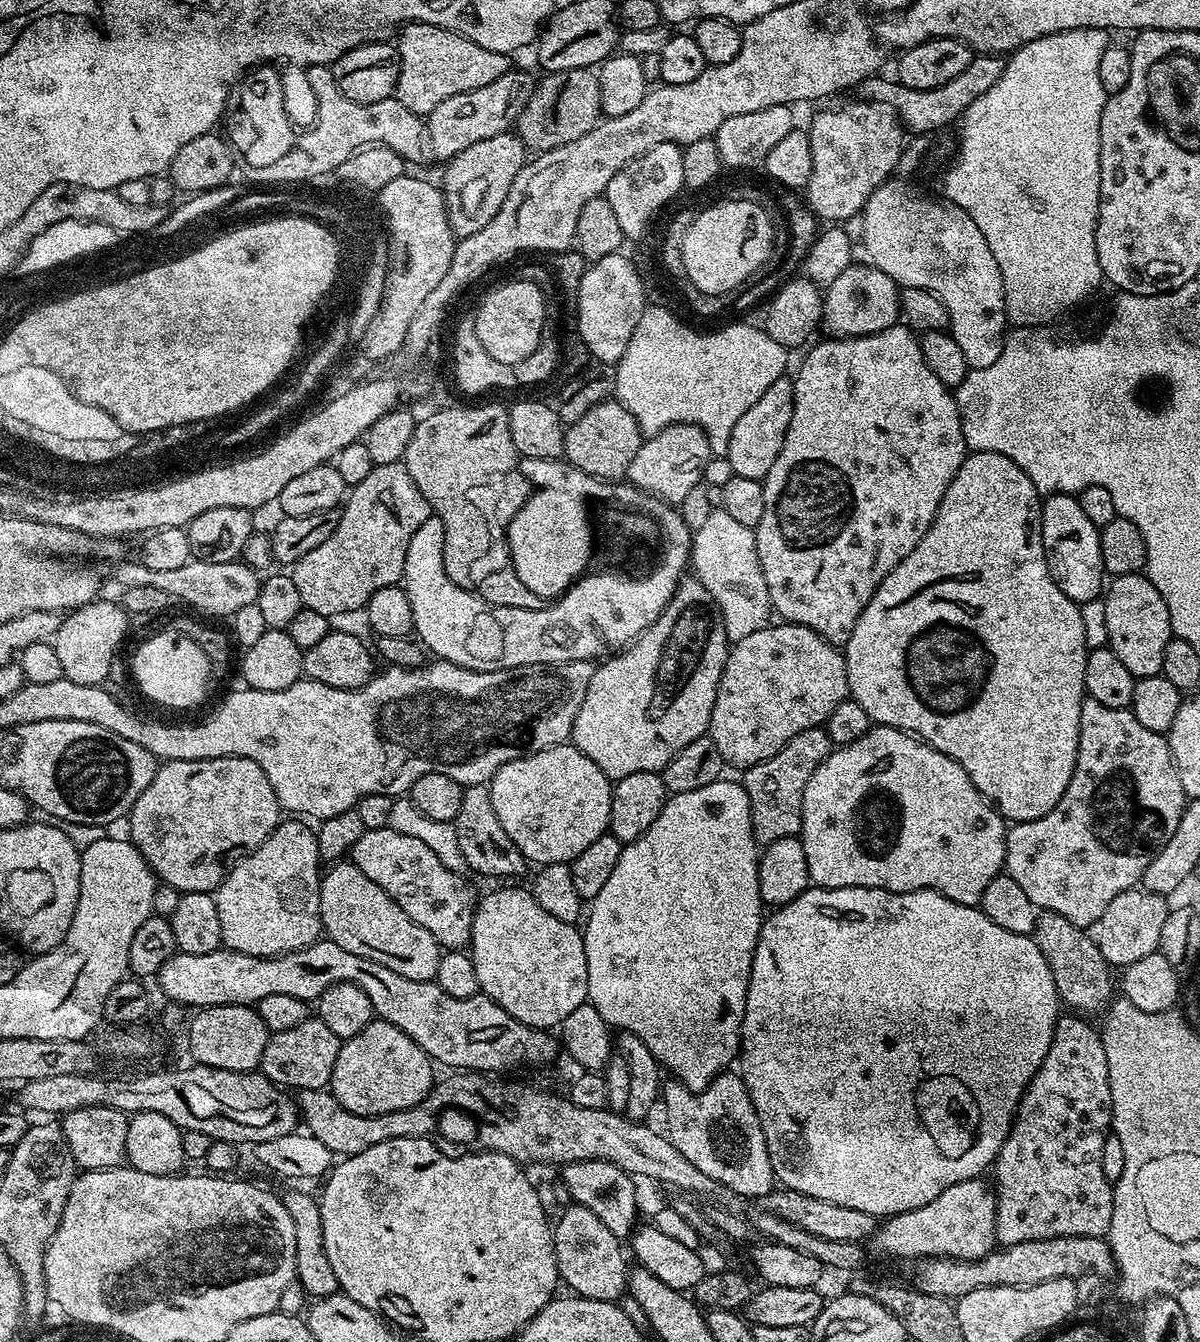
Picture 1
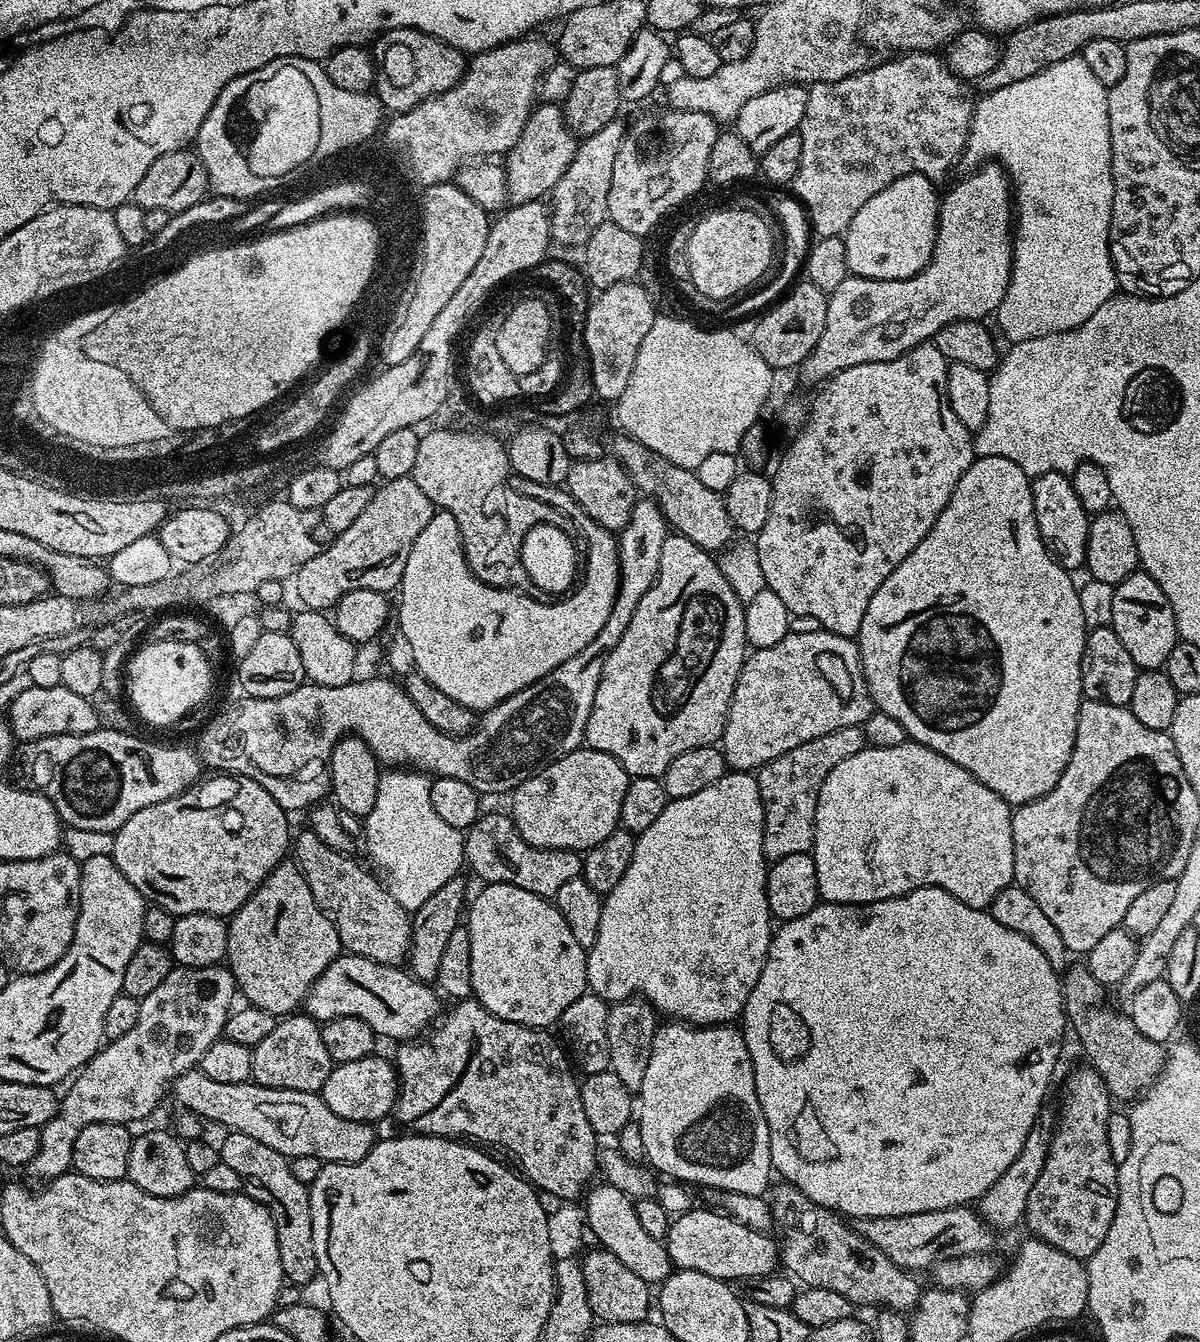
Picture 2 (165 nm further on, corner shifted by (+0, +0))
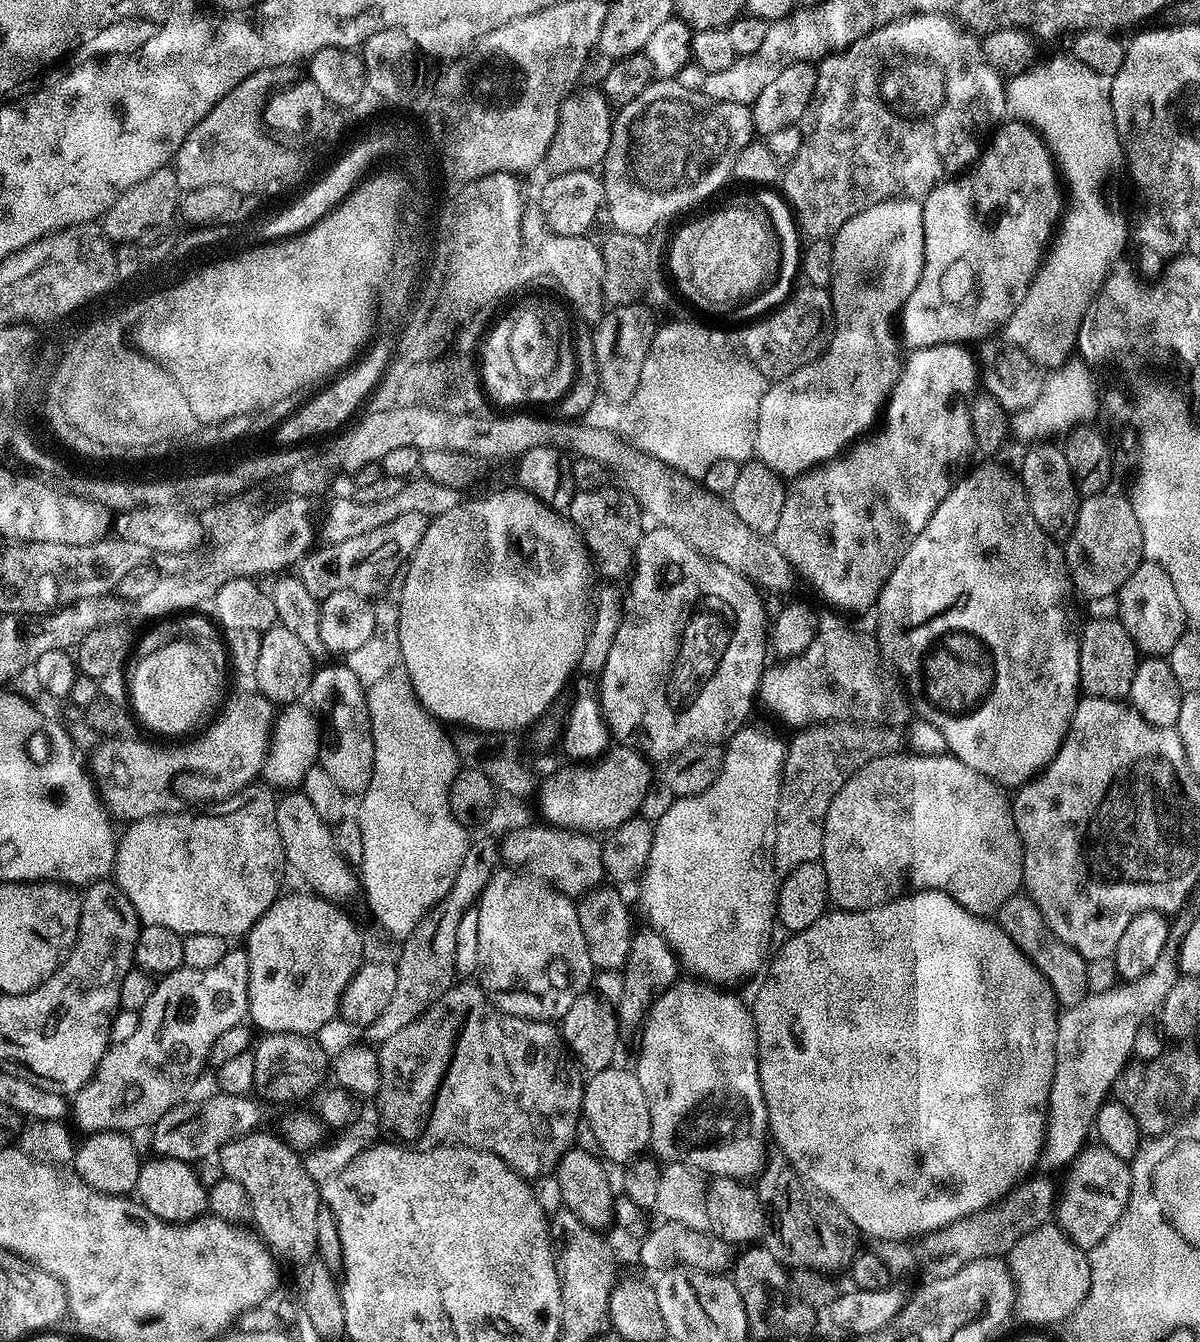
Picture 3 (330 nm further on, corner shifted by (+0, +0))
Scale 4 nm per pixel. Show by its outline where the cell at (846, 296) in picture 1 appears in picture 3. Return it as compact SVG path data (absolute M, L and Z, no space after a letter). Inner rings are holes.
M1012 118L1007 122L1001 123L991 133L980 159L975 164L961 172L959 176L953 176L950 180L941 180L937 188L930 190L930 194L925 196L922 201L924 206L924 234L926 237L924 241L922 278L918 282L914 294L910 294L910 298L904 304L902 313L904 336L909 340L909 345L917 348L938 346L939 344L967 345L969 343L968 340L983 342L995 337L1003 329L1004 324L1010 318L1010 314L1014 314L1014 310L1018 310L1018 306L1022 306L1022 298L1026 298L1026 294L1032 286L1032 280L1035 279L1036 273L1040 271L1046 259L1050 241L1054 236L1054 229L1062 216L1062 208L1060 210L1060 184L1062 188L1062 180L1058 175L1058 165L1053 157L1051 148L1044 143L1044 137L1031 124Z

